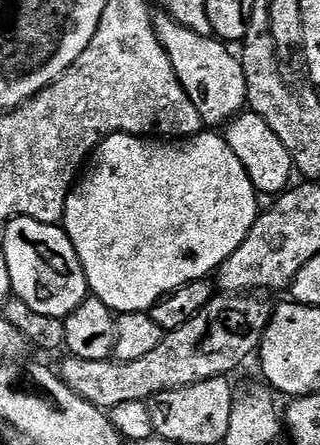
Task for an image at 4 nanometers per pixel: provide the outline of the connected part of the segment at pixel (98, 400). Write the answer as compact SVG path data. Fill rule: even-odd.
M225 292L213 297L198 314L187 320L187 324L183 324L183 328L168 331L161 342L155 344L147 356L139 356L139 360L100 362L65 356L59 365L61 379L67 388L83 396L83 400L107 412L115 408L115 404L130 400L148 402L164 390L232 375L232 370L239 369L252 354L254 357L260 351L265 329L273 314L273 306L261 298L264 297L253 292Z

